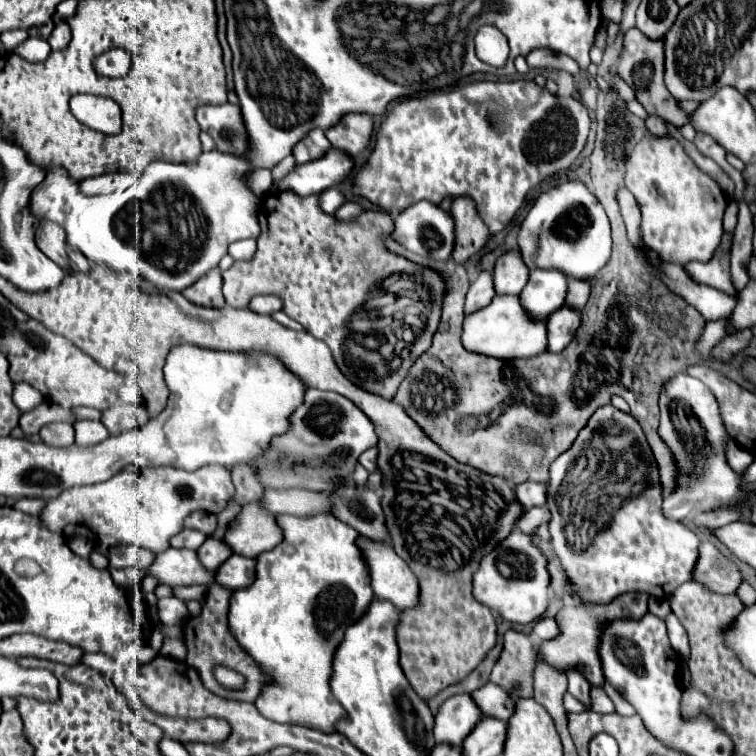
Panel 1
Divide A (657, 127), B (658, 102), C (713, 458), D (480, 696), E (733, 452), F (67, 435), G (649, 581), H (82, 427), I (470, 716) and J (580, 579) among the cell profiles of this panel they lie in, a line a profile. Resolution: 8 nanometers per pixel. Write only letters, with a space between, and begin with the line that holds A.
A
B
C
D
E
F
G J
H
I

